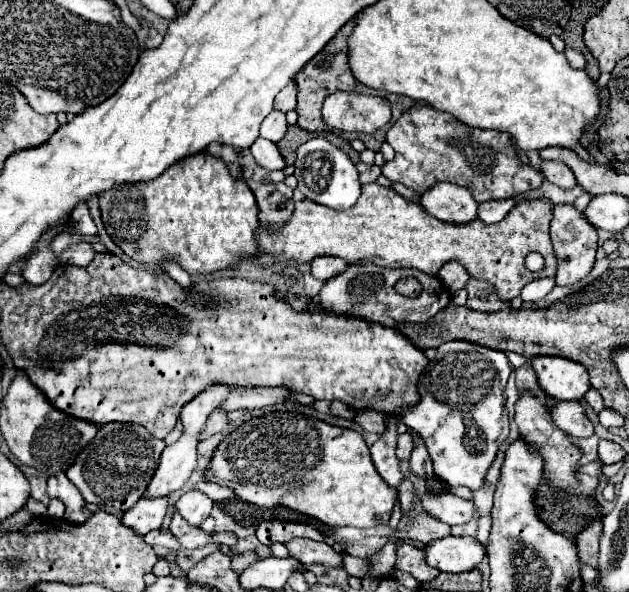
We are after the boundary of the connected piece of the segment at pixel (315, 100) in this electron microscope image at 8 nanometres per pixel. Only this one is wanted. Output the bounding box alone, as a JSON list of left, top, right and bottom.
[296,18,380,132]

